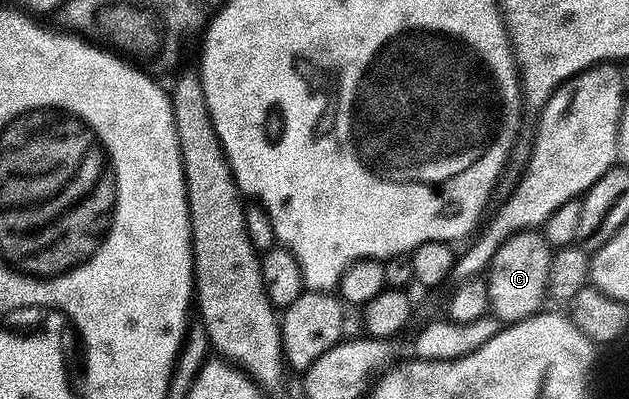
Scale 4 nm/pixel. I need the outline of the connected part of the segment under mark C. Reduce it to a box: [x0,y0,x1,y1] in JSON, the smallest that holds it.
[484,231,551,322]

